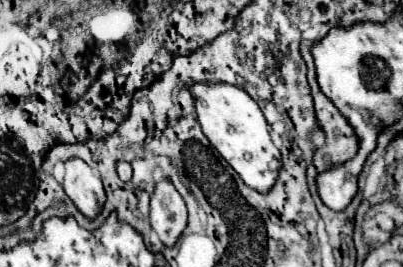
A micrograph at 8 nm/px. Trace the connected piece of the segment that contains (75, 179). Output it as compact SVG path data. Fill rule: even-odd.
M79 157L65 161L63 189L77 205L77 209L89 219L93 219L105 203L105 191L99 175L95 175L95 171L87 167L87 163L83 163Z

